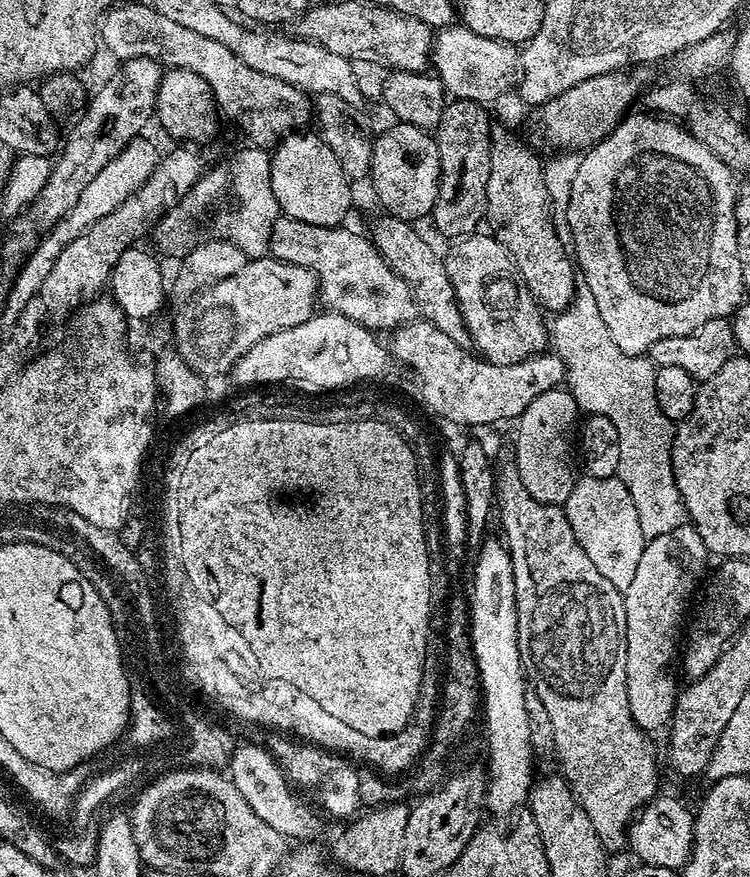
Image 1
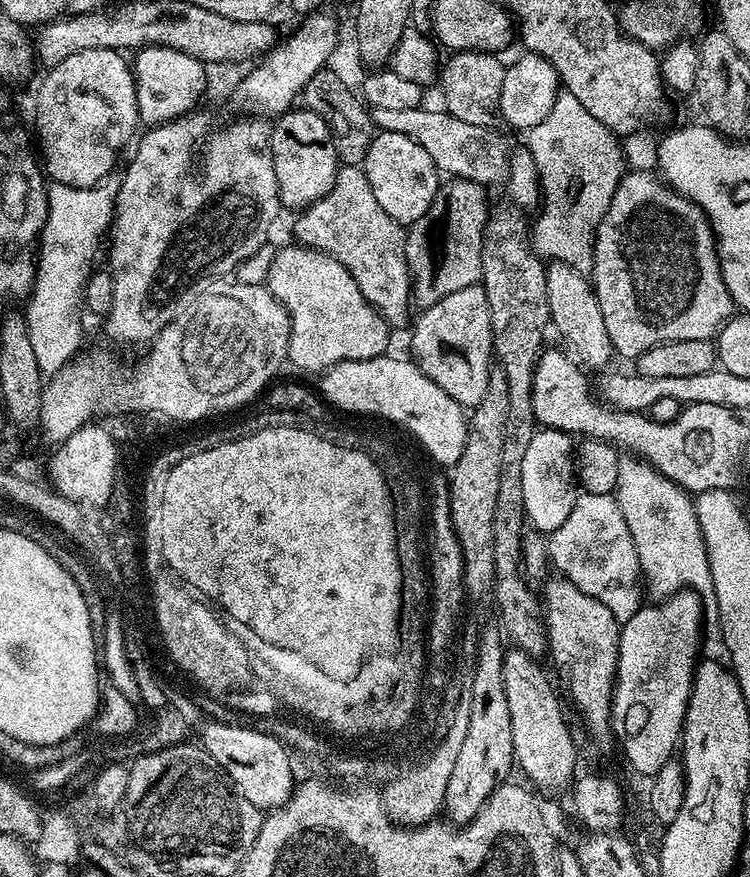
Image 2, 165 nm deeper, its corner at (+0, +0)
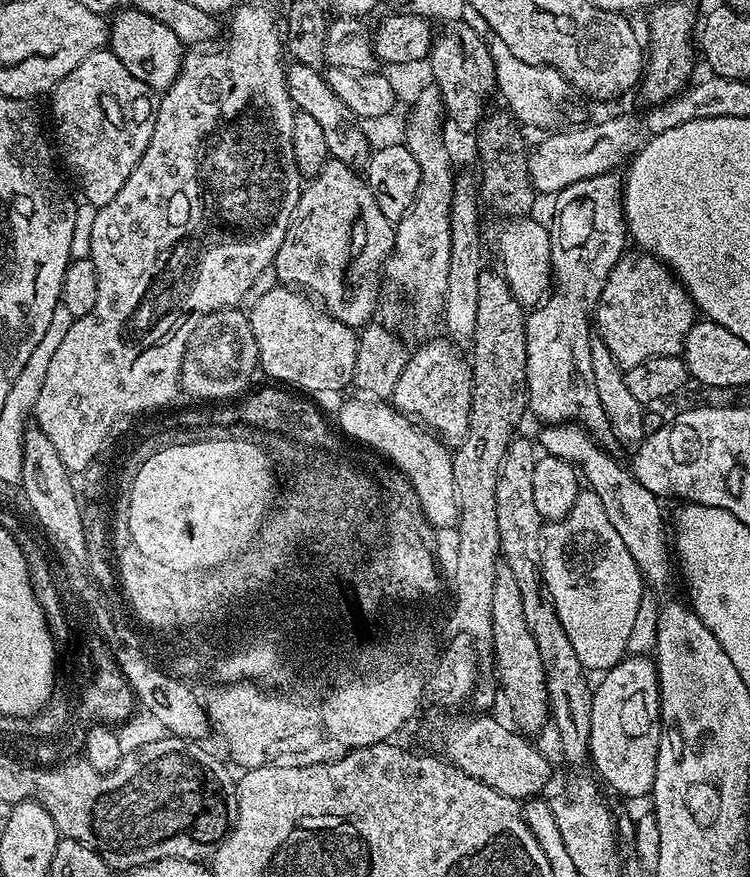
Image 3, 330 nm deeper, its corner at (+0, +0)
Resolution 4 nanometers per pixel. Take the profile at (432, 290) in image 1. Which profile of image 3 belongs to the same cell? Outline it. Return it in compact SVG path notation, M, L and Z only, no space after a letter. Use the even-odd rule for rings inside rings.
M329 158L319 174L301 187L300 197L293 203L292 217L286 226L286 238L282 238L282 246L278 246L274 272L276 268L276 276L280 279L277 281L281 285L299 286L309 293L317 292L329 316L340 320L347 328L360 330L373 319L372 311L378 308L377 276L392 252L395 241L393 221L388 220L382 210L378 210L378 202L374 202L374 194L370 194L365 177L346 162Z

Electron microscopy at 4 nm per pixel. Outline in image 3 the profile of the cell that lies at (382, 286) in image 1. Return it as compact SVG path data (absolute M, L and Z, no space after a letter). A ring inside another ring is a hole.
M292 286L275 287L266 289L257 298L256 305L250 308L252 333L262 372L273 376L271 379L281 385L308 394L336 392L339 388L349 387L355 374L357 333L329 316L319 303L311 304L303 291ZM304 340L312 340L316 352L304 352Z

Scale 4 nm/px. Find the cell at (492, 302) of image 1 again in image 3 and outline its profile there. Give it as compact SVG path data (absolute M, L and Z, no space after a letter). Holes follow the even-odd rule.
M448 338L428 340L416 353L409 355L393 390L391 403L400 412L415 418L431 430L449 450L462 446L470 426L472 405L472 369L462 357L461 349Z

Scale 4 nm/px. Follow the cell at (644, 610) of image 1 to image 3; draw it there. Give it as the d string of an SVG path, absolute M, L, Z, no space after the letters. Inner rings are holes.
M626 656L593 689L589 759L603 780L628 798L647 797L657 772L660 741L660 683L655 663L646 656Z

